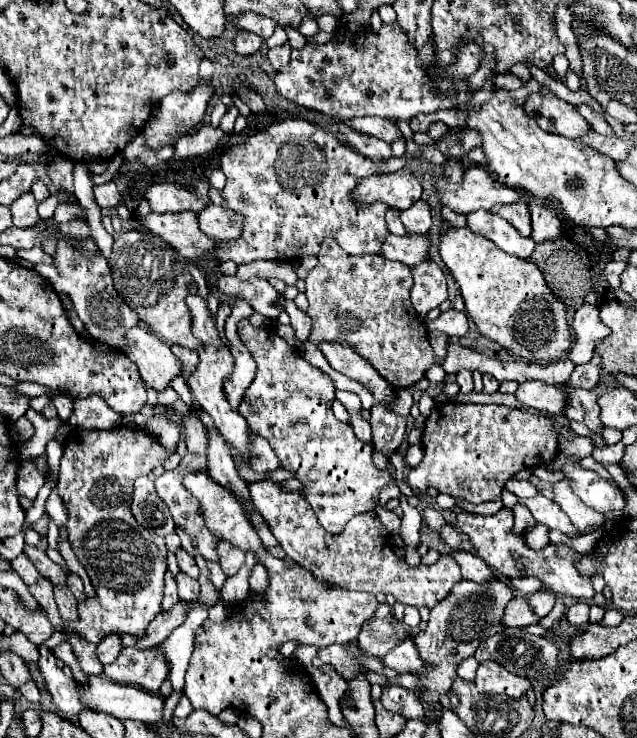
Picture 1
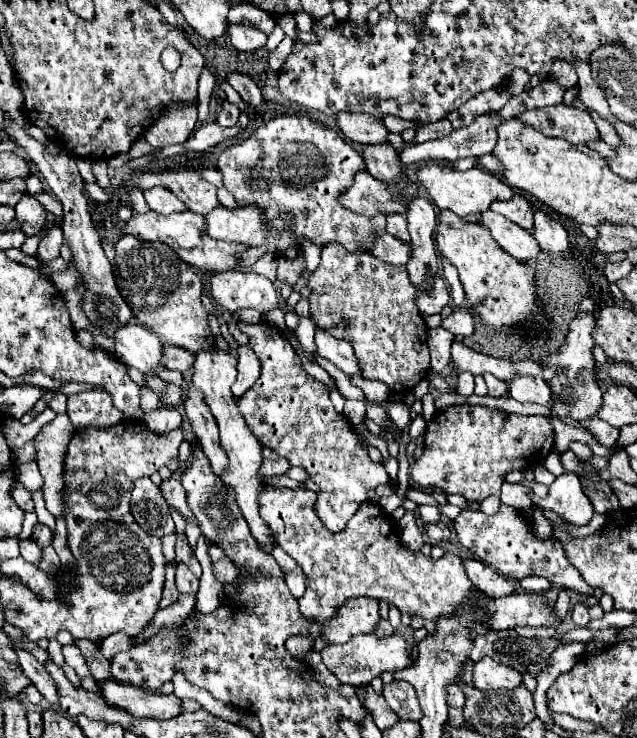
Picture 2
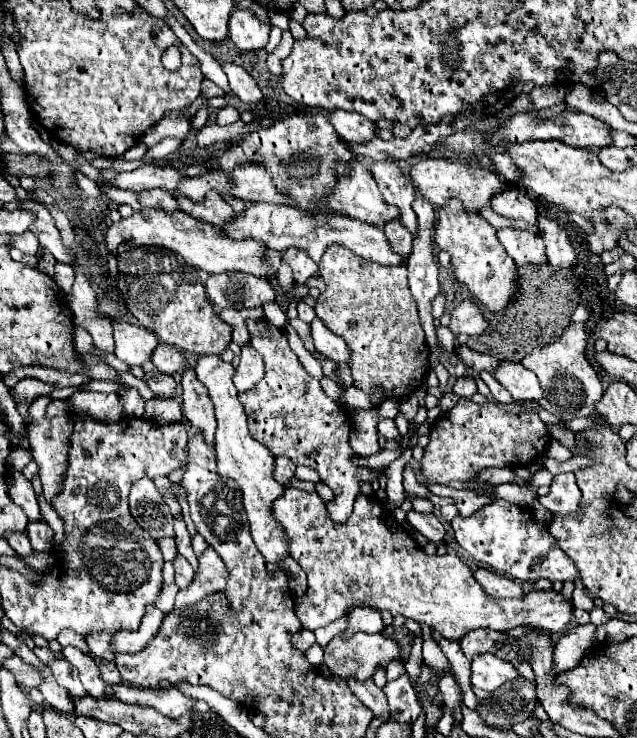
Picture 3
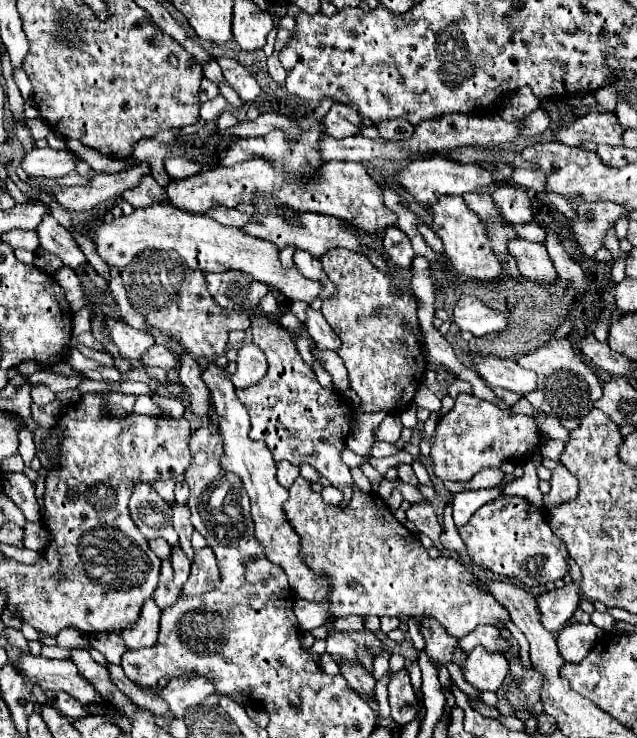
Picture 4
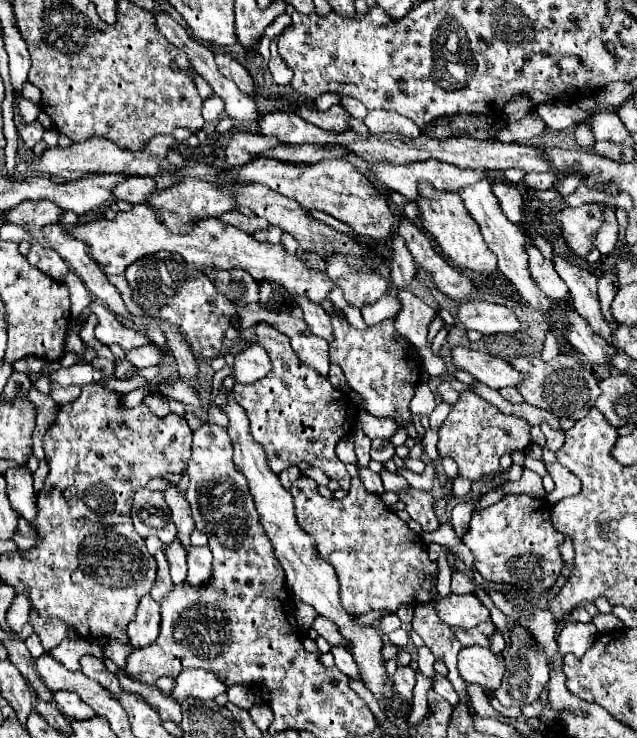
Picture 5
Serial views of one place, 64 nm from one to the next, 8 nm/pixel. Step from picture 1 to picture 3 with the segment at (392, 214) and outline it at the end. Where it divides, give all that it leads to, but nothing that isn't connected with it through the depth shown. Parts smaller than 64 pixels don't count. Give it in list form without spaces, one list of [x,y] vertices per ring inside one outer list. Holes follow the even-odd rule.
[[[390,220],[384,224],[384,234],[388,234],[392,246],[400,250],[400,254],[408,256],[408,250],[412,250],[412,234],[400,220]]]

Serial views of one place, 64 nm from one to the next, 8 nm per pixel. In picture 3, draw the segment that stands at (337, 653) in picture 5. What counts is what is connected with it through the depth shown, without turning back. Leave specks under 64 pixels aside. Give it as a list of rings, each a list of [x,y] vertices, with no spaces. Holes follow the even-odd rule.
[[[372,680],[368,682],[350,682],[350,688],[352,692],[360,698],[360,702],[376,716],[376,718],[384,718],[384,720],[390,720],[390,708],[388,708],[388,702],[386,702],[386,696],[382,694],[380,688],[374,686]]]

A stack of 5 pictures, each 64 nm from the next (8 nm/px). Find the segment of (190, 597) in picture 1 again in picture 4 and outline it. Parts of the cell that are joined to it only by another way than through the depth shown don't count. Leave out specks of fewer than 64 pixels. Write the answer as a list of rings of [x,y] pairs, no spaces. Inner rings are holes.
[[[174,548],[172,550],[172,568],[174,568],[174,584],[178,588],[182,588],[190,576],[190,568],[192,568],[192,562],[188,562],[188,558],[184,558],[184,552],[180,548]]]

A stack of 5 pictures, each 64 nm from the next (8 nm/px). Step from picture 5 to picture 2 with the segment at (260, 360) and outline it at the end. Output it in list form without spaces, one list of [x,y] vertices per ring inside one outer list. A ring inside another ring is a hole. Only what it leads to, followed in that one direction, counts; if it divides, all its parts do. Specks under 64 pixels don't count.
[[[238,346],[238,380],[232,384],[232,394],[238,400],[246,390],[252,388],[260,376],[260,364],[250,346]]]

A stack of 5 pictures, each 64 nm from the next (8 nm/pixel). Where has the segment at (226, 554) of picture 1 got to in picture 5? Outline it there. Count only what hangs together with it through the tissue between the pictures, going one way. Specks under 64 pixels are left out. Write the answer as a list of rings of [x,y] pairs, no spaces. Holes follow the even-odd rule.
[[[208,546],[188,550],[188,584],[204,586],[212,580],[212,552]]]

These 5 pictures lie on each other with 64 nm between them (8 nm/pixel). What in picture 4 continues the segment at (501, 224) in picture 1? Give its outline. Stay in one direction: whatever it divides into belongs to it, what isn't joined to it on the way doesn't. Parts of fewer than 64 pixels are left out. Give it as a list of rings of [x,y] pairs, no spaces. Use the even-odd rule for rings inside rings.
[[[512,238],[512,240],[508,240],[508,252],[514,256],[518,270],[524,276],[534,278],[536,282],[544,282],[544,284],[556,282],[556,278],[558,278],[556,270],[542,244],[530,242],[524,238]]]

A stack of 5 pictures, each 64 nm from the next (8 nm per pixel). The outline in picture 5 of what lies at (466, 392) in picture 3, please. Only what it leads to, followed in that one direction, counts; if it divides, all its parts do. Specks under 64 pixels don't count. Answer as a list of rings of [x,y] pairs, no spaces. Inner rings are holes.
[[[446,380],[446,382],[442,382],[442,384],[438,386],[438,392],[440,392],[442,400],[454,404],[456,398],[458,398],[458,394],[460,394],[462,390],[468,390],[468,388],[470,388],[470,386],[464,384],[464,382],[458,382],[458,380]]]

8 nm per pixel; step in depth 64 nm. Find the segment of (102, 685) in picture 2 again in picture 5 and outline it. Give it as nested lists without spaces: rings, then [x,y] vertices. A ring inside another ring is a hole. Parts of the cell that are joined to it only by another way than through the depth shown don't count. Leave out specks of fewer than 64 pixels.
[[[184,670],[172,688],[172,698],[182,704],[188,698],[194,700],[210,700],[218,694],[226,692],[226,686],[208,670]]]

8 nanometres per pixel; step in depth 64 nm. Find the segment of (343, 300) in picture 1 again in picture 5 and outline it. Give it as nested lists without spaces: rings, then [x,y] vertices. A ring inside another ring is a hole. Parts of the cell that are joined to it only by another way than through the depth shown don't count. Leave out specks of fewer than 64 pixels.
[[[332,254],[326,260],[326,272],[328,278],[342,288],[344,300],[356,308],[374,304],[388,290],[386,280],[376,272],[370,272],[368,268],[352,270],[344,254]],[[336,308],[332,316],[332,328],[334,328],[334,342],[330,346],[330,360],[336,362],[348,380],[348,386],[362,396],[362,402],[358,408],[362,412],[368,412],[372,416],[390,416],[400,426],[406,424],[410,418],[410,400],[414,396],[416,386],[422,380],[422,358],[412,346],[408,338],[396,332],[394,320],[382,320],[374,326],[368,326],[366,330],[356,330],[340,308]]]

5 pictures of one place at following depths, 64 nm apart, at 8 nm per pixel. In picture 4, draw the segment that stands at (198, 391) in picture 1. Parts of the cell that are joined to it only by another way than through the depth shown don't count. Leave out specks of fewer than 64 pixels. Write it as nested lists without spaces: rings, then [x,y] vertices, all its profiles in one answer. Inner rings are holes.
[[[210,362],[202,370],[202,380],[210,388],[210,394],[214,400],[214,410],[218,416],[218,434],[224,444],[224,454],[220,458],[222,472],[232,472],[242,480],[244,488],[250,496],[250,514],[254,520],[256,540],[264,548],[266,558],[286,572],[290,588],[298,598],[322,602],[328,592],[328,582],[316,580],[312,570],[308,570],[308,566],[304,566],[298,558],[300,542],[298,542],[296,534],[292,534],[292,526],[288,526],[288,520],[284,518],[284,508],[282,508],[284,498],[288,498],[288,490],[282,488],[276,480],[276,462],[274,462],[268,446],[264,446],[264,442],[250,440],[250,436],[248,436],[250,418],[248,418],[248,412],[242,406],[242,402],[236,398],[236,388],[234,388],[230,376],[226,374],[226,368],[218,366],[216,362]]]

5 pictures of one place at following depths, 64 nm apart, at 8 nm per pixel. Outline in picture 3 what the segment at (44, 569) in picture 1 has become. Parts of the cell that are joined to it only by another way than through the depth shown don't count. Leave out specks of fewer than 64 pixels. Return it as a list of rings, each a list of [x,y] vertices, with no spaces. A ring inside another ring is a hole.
[[[22,532],[22,534],[8,534],[8,542],[10,542],[10,546],[12,546],[22,558],[30,558],[30,556],[36,552],[36,550],[32,548],[30,538],[28,538],[26,532]]]

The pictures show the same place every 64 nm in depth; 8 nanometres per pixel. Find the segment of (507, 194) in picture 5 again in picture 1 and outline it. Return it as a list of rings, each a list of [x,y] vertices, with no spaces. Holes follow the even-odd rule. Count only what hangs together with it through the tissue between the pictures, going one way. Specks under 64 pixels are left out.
[[[524,200],[516,202],[516,206],[492,206],[492,212],[510,222],[520,232],[520,236],[532,234],[532,220],[528,214],[528,204]]]

